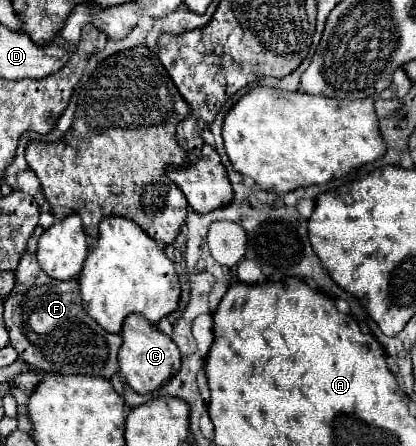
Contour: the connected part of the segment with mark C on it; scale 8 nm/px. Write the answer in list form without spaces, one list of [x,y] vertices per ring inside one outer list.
[[[129,315],[123,321],[121,337],[123,337],[123,343],[119,347],[119,371],[133,391],[141,395],[149,393],[157,389],[159,385],[163,385],[167,379],[171,379],[171,375],[177,373],[181,365],[181,355],[179,355],[177,345],[167,335],[157,331],[155,325],[147,323],[143,317]]]

